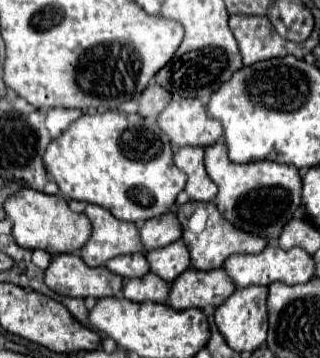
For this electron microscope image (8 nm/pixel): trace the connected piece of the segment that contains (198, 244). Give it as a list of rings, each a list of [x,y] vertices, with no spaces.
[[[187,203],[187,205],[181,205],[177,207],[177,219],[183,227],[183,241],[187,245],[187,251],[191,255],[191,267],[197,269],[197,271],[209,271],[209,269],[219,269],[223,265],[223,261],[229,257],[229,255],[235,255],[235,253],[261,253],[263,247],[267,245],[267,239],[263,237],[255,237],[255,235],[247,235],[243,231],[237,231],[227,219],[223,219],[223,215],[217,211],[217,207],[213,203],[205,203],[207,205],[207,211],[209,211],[209,217],[207,217],[207,225],[201,233],[189,233],[187,231],[187,219],[191,217],[193,209],[199,207],[197,203]]]

